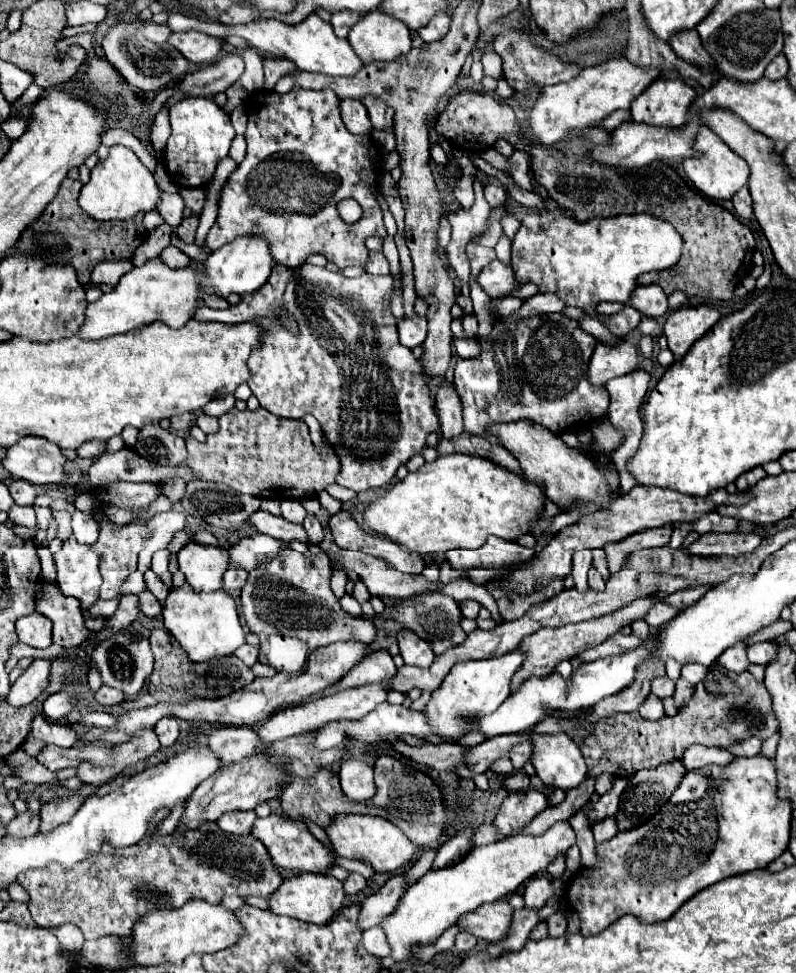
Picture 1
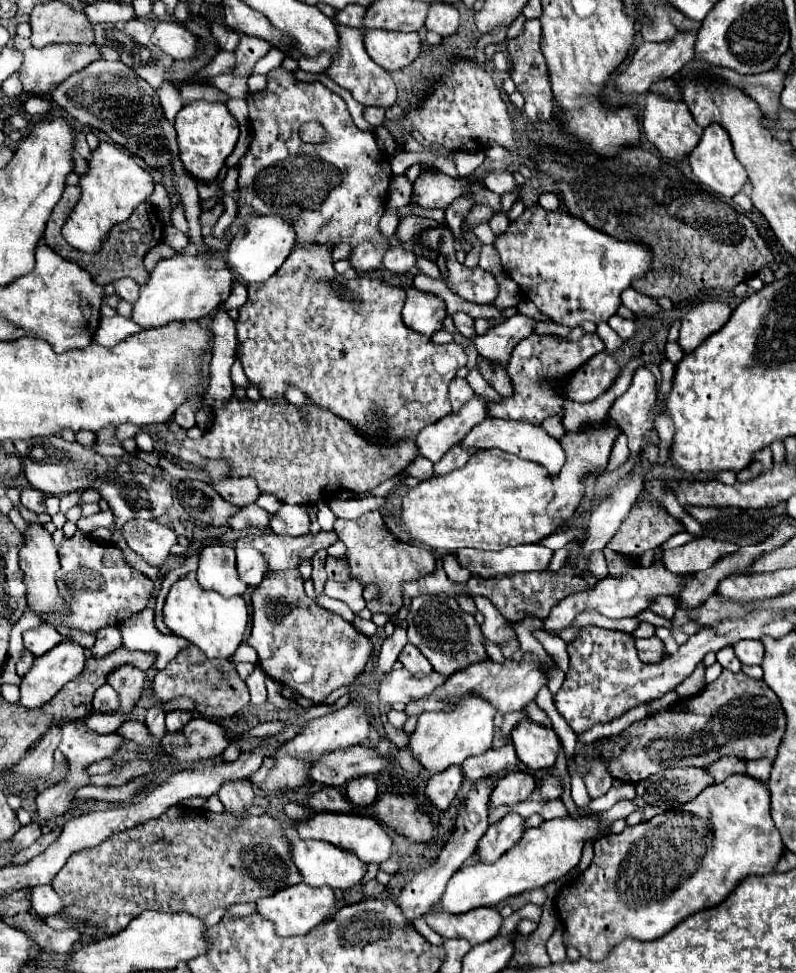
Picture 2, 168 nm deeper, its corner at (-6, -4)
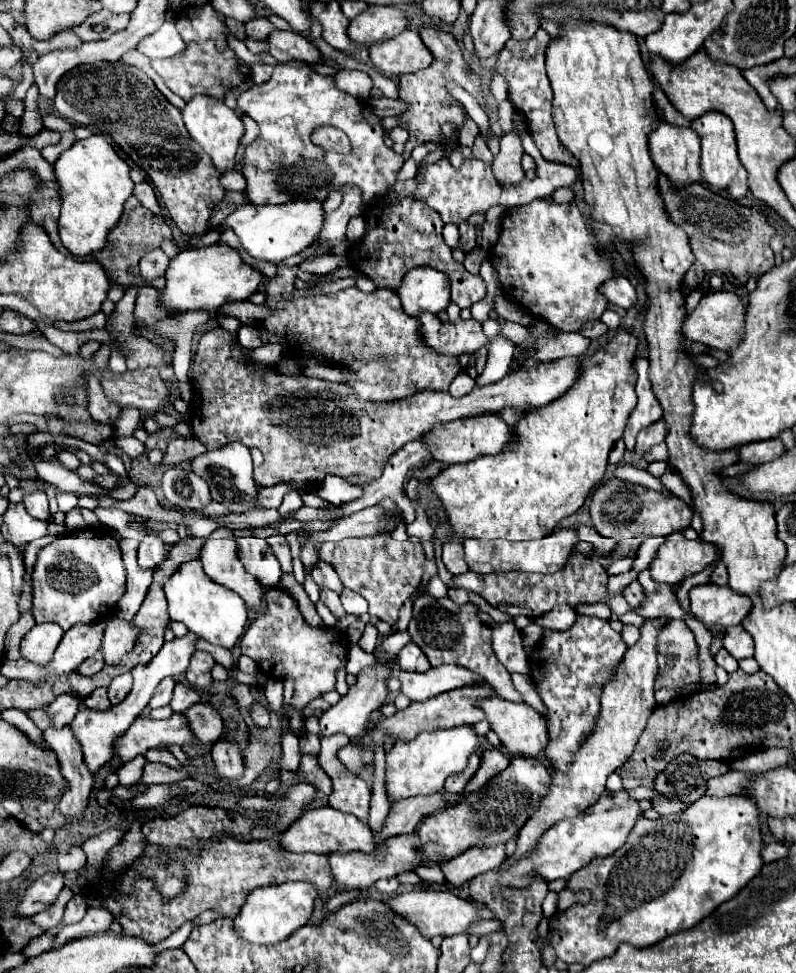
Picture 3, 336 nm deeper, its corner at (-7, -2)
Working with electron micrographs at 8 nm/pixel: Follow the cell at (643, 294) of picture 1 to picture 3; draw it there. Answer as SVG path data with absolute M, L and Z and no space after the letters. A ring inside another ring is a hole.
M618 276L614 280L608 280L600 286L600 292L606 296L608 302L620 306L620 308L632 308L636 304L636 292L634 286L626 276Z

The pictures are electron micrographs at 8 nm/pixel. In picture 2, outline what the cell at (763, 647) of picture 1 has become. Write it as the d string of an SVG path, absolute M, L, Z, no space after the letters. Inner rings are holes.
M739 640L733 646L735 656L741 660L741 664L761 664L763 658L763 644L759 640Z

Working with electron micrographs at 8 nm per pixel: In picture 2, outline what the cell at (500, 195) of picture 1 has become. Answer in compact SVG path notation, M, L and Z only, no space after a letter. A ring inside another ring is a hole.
M473 206L473 208L469 210L469 214L465 216L465 220L463 220L463 222L471 228L471 226L475 226L475 224L489 222L493 214L495 214L495 212L491 212L491 208L489 208L489 206Z

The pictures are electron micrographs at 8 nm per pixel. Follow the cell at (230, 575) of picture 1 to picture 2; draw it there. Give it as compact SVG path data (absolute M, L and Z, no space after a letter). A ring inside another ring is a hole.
M237 548L237 570L239 570L239 578L249 584L249 586L257 586L265 572L269 570L267 560L263 560L263 554L255 548Z

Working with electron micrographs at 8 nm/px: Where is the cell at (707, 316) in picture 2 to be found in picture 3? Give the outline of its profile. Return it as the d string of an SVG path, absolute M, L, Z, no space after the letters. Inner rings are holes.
M718 290L718 292L710 292L706 294L698 306L694 308L694 312L690 316L686 316L684 320L684 326L682 326L682 334L686 340L692 340L692 342L700 342L704 346L710 346L710 348L718 348L718 350L730 350L734 348L740 338L742 338L742 324L744 324L744 300L734 294L734 292L724 292L724 290Z

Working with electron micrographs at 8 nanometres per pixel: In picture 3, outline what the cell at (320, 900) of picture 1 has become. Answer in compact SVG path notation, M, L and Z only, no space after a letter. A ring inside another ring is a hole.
M286 882L278 886L264 886L250 892L248 902L242 906L240 914L234 918L234 926L240 936L252 944L276 944L288 938L294 930L308 924L318 890L308 882Z

